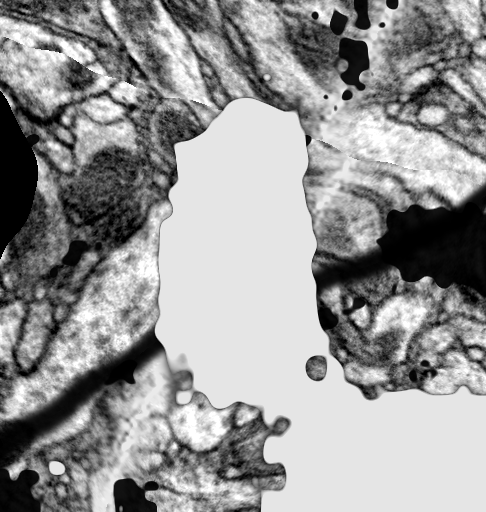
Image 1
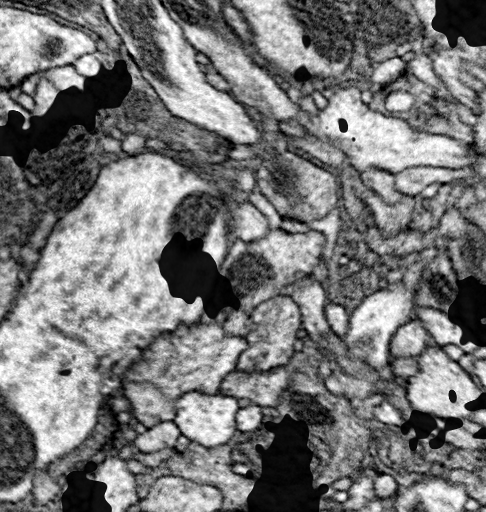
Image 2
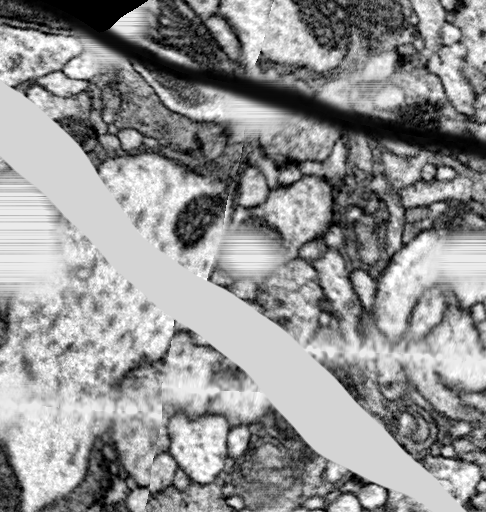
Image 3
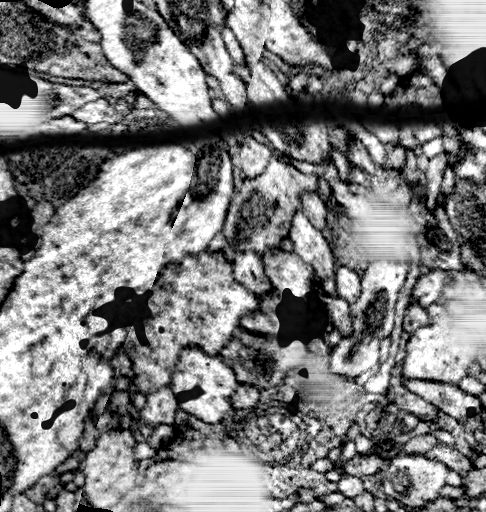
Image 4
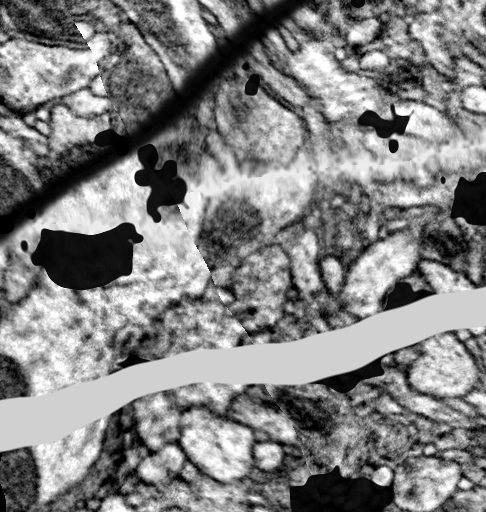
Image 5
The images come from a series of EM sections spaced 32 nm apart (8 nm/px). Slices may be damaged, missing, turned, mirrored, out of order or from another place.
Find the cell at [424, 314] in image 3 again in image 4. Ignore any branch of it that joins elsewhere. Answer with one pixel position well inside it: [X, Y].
[429, 289]

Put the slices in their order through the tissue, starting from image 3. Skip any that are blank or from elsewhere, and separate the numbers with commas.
3, 5, 2, 1, 4

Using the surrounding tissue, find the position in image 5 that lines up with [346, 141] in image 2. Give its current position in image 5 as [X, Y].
[315, 88]

